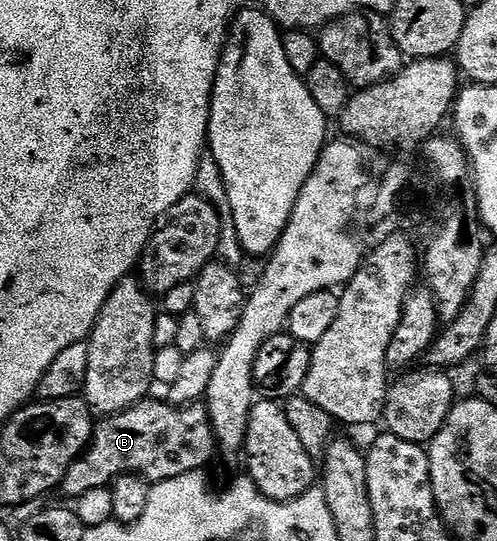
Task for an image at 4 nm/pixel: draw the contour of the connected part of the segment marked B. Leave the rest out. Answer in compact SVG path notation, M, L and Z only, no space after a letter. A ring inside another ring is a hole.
M145 400L121 414L103 419L80 459L66 472L62 491L69 500L86 496L92 488L111 487L123 474L138 474L149 483L170 480L186 472L204 470L218 447L212 431L208 407L204 404L173 406L167 400Z

